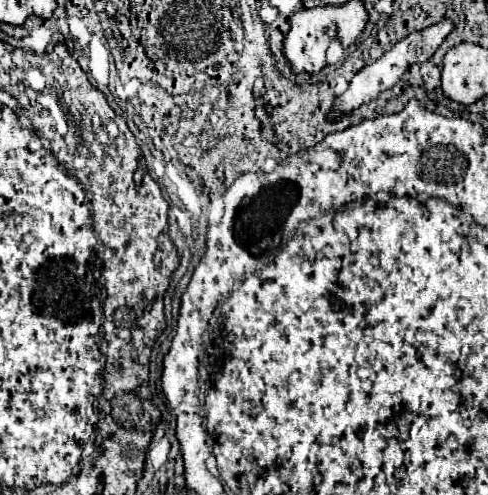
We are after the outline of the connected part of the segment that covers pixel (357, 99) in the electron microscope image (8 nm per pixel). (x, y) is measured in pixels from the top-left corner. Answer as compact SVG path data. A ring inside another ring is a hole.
M443 19L443 21L439 21L439 23L431 25L431 27L425 27L425 29L415 31L415 33L409 33L405 39L401 39L397 45L393 45L381 59L377 59L377 61L373 61L371 65L363 67L363 69L351 79L349 89L335 99L335 111L339 111L339 113L349 113L349 111L353 111L355 107L359 107L359 105L369 103L371 99L375 99L381 91L393 87L393 85L399 81L399 77L401 77L413 63L423 63L423 61L427 61L427 59L437 51L437 47L443 43L443 39L453 31L453 27L455 27L455 23L453 23L451 19Z

